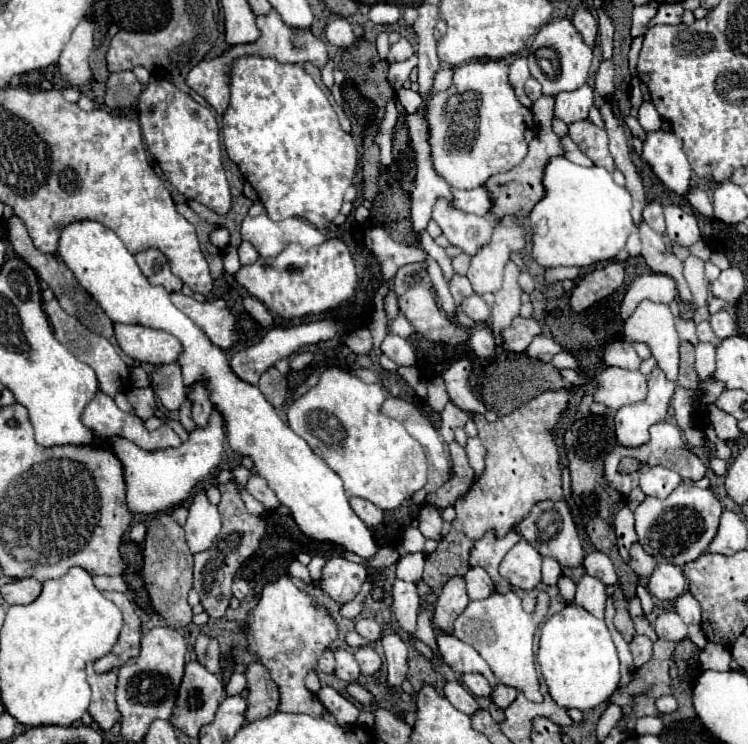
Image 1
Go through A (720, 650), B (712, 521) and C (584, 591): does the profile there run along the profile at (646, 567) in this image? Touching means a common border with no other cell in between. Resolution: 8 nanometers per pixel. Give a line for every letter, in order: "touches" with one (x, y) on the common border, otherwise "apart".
A: apart
B: touches (647, 552)
C: apart

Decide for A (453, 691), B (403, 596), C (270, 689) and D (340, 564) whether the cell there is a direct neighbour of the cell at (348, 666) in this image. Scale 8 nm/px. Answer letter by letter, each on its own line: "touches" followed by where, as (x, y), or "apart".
A: apart
B: apart
C: apart
D: apart

